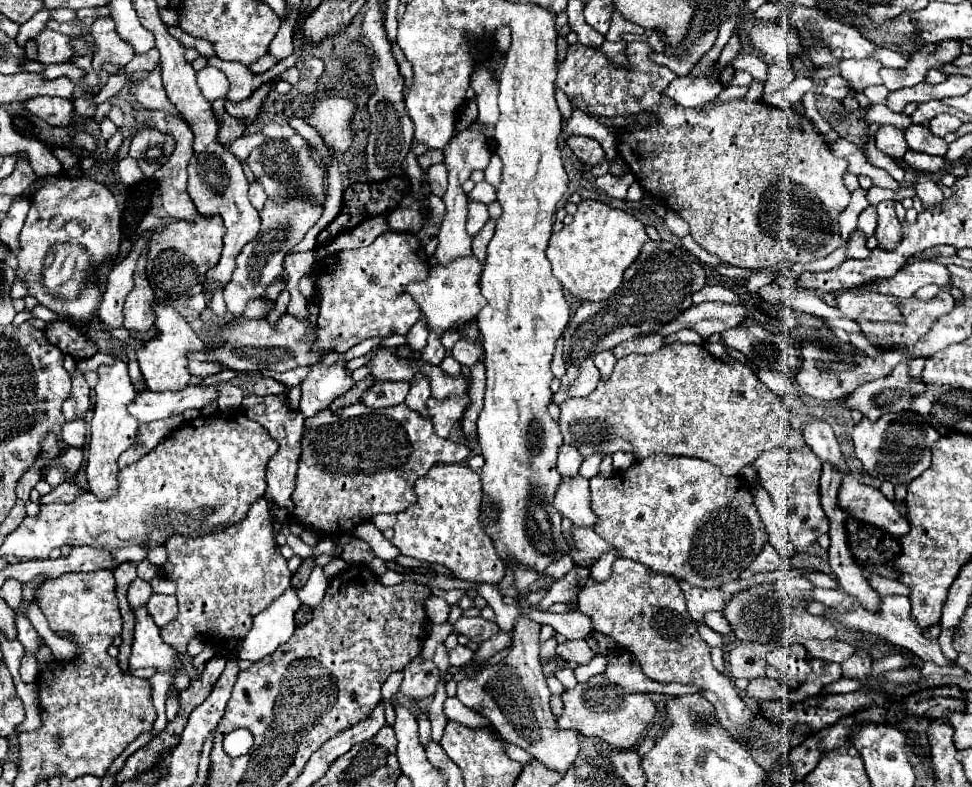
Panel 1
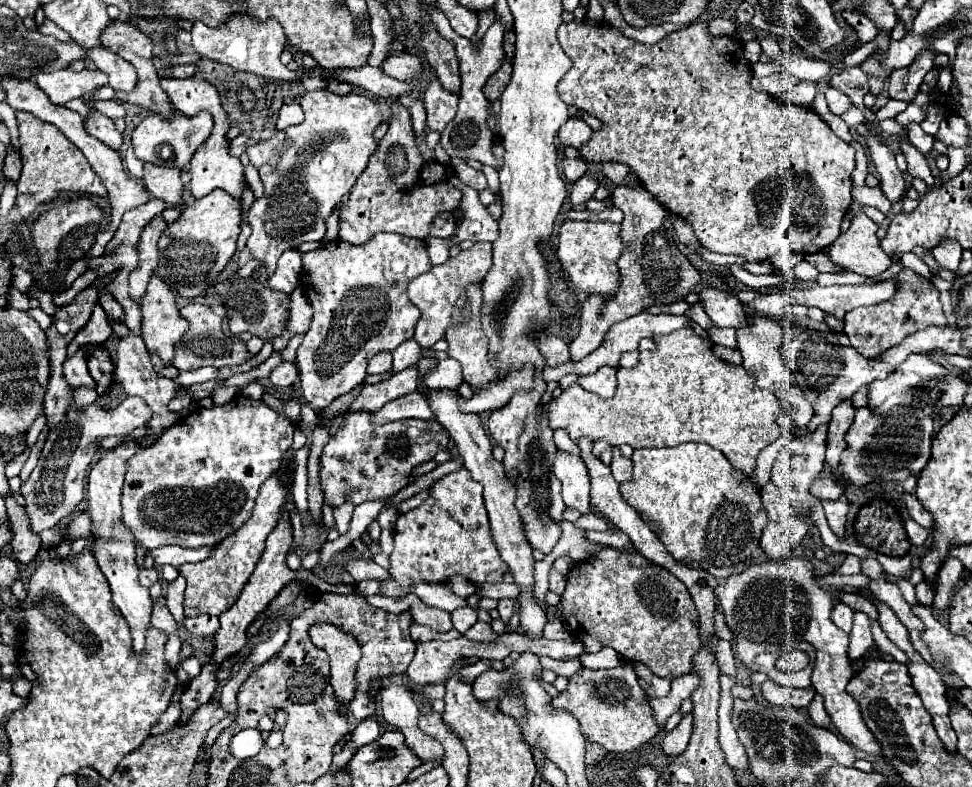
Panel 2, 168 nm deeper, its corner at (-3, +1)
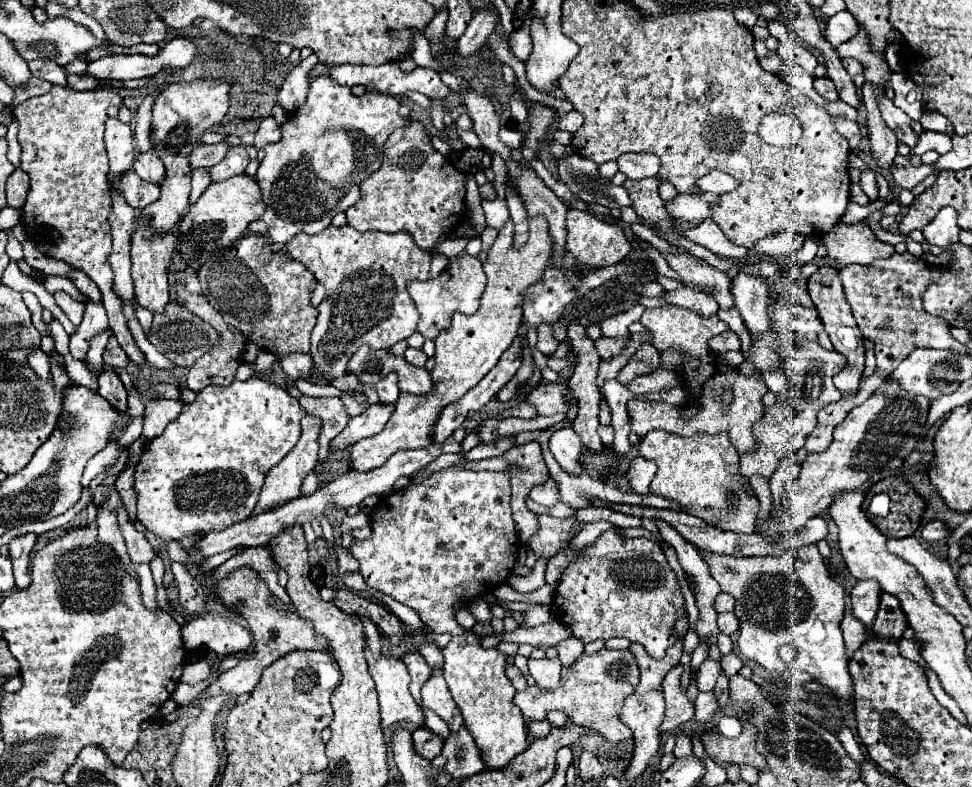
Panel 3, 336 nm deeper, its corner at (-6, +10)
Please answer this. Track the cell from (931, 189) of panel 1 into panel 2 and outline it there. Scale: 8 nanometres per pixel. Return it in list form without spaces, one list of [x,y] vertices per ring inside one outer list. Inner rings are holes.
[[[904,140],[904,142],[900,144],[900,148],[902,148],[902,152],[904,152],[906,160],[908,160],[908,174],[910,174],[912,178],[924,180],[928,188],[934,188],[934,186],[936,186],[936,180],[934,180],[934,176],[932,176],[932,170],[930,170],[930,166],[928,166],[926,158],[924,158],[908,140]]]

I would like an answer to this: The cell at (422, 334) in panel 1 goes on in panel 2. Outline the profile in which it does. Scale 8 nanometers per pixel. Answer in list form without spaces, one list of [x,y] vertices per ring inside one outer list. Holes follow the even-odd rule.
[[[412,338],[412,340],[406,340],[404,344],[400,344],[400,346],[392,352],[392,356],[394,356],[394,366],[392,366],[392,370],[394,370],[394,372],[400,372],[400,370],[416,364],[416,360],[420,360],[420,352],[422,352],[422,348],[420,348],[420,344],[416,344],[414,338]]]

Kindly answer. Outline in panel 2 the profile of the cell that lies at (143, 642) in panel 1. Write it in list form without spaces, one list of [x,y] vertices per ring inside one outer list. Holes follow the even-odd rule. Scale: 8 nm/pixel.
[[[124,436],[118,446],[110,450],[100,450],[98,462],[92,466],[88,474],[88,512],[92,512],[92,532],[98,536],[94,542],[94,556],[98,560],[98,566],[102,574],[106,576],[110,590],[112,590],[112,602],[122,612],[122,616],[128,620],[128,626],[132,630],[132,648],[134,652],[142,652],[146,648],[146,632],[150,630],[150,618],[152,618],[152,600],[148,594],[148,588],[140,586],[138,582],[138,564],[134,562],[134,544],[132,536],[120,522],[120,496],[122,496],[122,484],[124,484],[124,472],[126,472],[126,460],[136,454],[140,448],[140,438]]]

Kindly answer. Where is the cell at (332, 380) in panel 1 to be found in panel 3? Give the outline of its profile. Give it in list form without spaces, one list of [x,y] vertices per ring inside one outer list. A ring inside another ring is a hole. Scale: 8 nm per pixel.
[[[329,225],[317,235],[299,233],[285,247],[293,259],[301,261],[325,285],[325,299],[317,307],[319,317],[311,333],[311,357],[317,377],[325,383],[347,375],[347,361],[363,343],[381,349],[415,333],[419,313],[405,285],[415,275],[419,281],[429,279],[431,253],[419,249],[409,233],[359,233],[349,225]],[[385,295],[391,297],[389,307],[383,307],[381,299]]]

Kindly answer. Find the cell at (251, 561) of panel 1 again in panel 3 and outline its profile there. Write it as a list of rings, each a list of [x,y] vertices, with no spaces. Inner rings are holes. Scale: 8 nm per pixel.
[[[305,415],[301,419],[301,439],[297,441],[297,445],[287,453],[285,459],[281,459],[281,463],[277,463],[269,473],[267,473],[267,479],[265,479],[265,485],[263,485],[263,491],[259,495],[259,503],[257,503],[257,509],[255,513],[263,513],[271,507],[281,507],[285,505],[287,501],[295,499],[301,495],[301,483],[305,479],[305,475],[317,465],[319,457],[319,433],[321,433],[321,419],[319,417],[311,417],[311,415]]]

